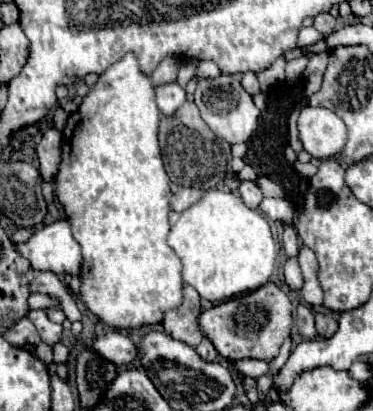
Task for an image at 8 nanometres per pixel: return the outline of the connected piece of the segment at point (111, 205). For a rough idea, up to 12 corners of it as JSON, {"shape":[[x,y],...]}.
{"shape":[[132,53],[68,117],[54,177],[82,303],[184,301],[152,79]]}

